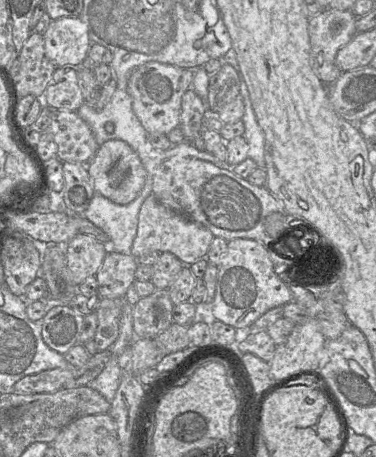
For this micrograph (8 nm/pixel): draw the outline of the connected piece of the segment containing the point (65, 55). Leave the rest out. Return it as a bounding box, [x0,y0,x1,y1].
[43,17,92,67]

